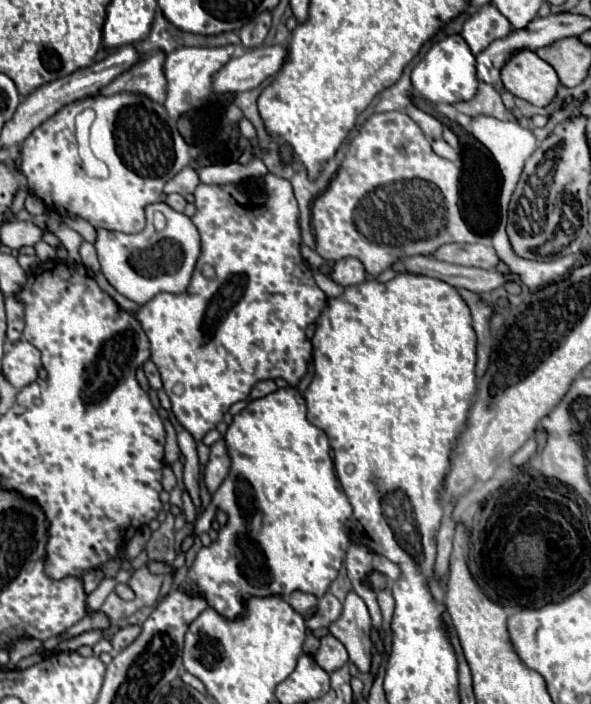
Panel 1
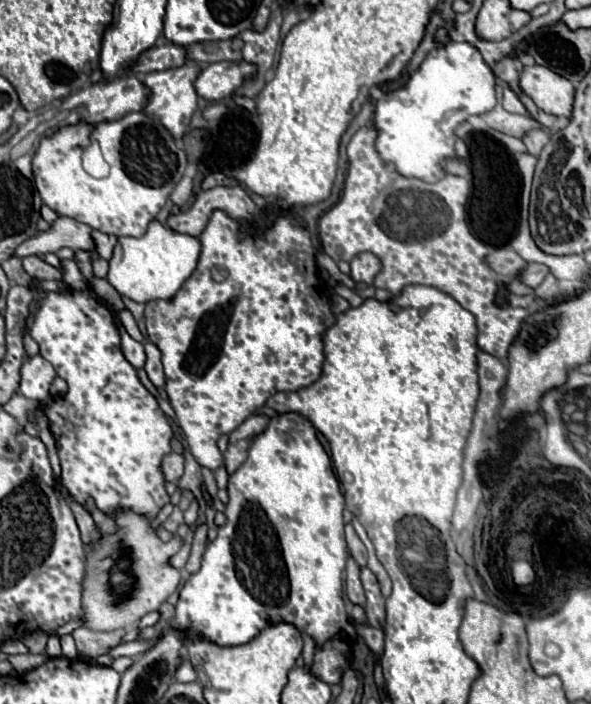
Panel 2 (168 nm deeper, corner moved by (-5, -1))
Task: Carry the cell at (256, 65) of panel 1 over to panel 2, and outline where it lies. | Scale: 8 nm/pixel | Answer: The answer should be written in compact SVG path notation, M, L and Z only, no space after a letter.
M219 61L201 69L195 89L207 101L231 97L245 81L257 75L257 67L249 61Z

